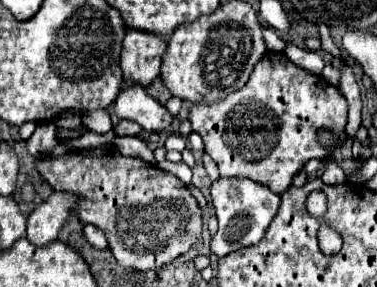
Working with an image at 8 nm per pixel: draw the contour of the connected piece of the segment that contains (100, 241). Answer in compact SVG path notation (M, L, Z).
M85 225L85 237L87 237L87 241L93 245L93 247L97 247L97 249L107 249L107 237L105 237L105 233L99 229L99 227L95 227L95 225Z

